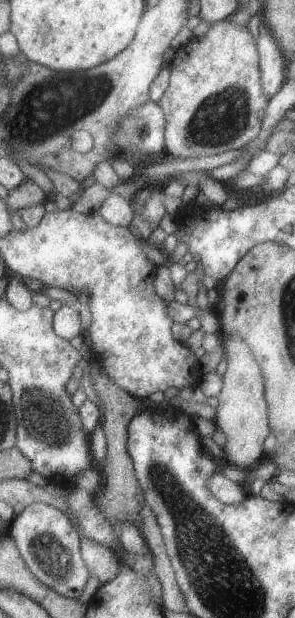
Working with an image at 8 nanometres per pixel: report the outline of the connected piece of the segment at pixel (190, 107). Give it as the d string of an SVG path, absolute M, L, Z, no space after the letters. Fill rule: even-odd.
M229 18L211 23L202 37L193 37L181 48L174 49L174 55L169 62L168 69L170 70L168 85L163 91L163 98L160 100L159 104L163 107L164 112L164 144L169 156L182 159L193 159L197 157L208 157L209 155L218 155L222 152L230 151L231 149L243 149L258 135L262 125L262 118L266 111L265 107L270 98L263 92L260 81L260 70L258 67L256 41L253 40L253 36L249 33L246 26L240 26L239 28L237 25L231 23Z

